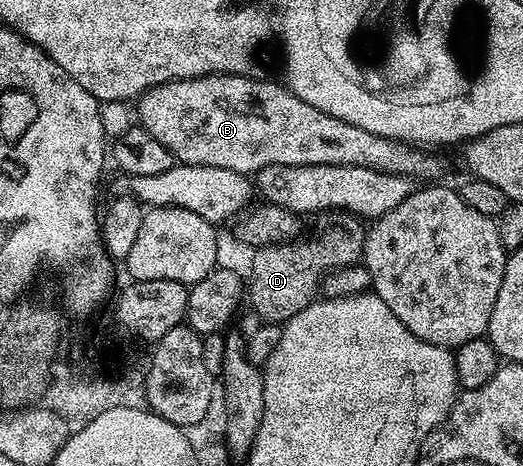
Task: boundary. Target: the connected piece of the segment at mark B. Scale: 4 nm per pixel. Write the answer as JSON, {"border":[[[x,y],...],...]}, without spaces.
{"border":[[[206,74],[200,78],[182,78],[176,82],[166,82],[147,90],[138,99],[139,118],[138,125],[144,126],[169,152],[184,166],[208,166],[209,168],[229,168],[229,172],[246,174],[248,176],[258,175],[260,170],[270,166],[320,166],[321,164],[337,164],[338,166],[356,166],[357,168],[373,168],[377,172],[389,172],[397,176],[405,176],[412,180],[427,178],[423,180],[439,180],[443,174],[443,162],[435,154],[430,154],[430,149],[420,148],[410,142],[399,142],[395,138],[377,136],[373,132],[365,132],[365,128],[357,128],[357,124],[349,124],[345,120],[337,120],[337,116],[329,116],[329,112],[321,112],[313,108],[313,104],[305,104],[295,93],[287,89],[286,85],[275,82],[258,82],[255,76],[246,74]]]}

